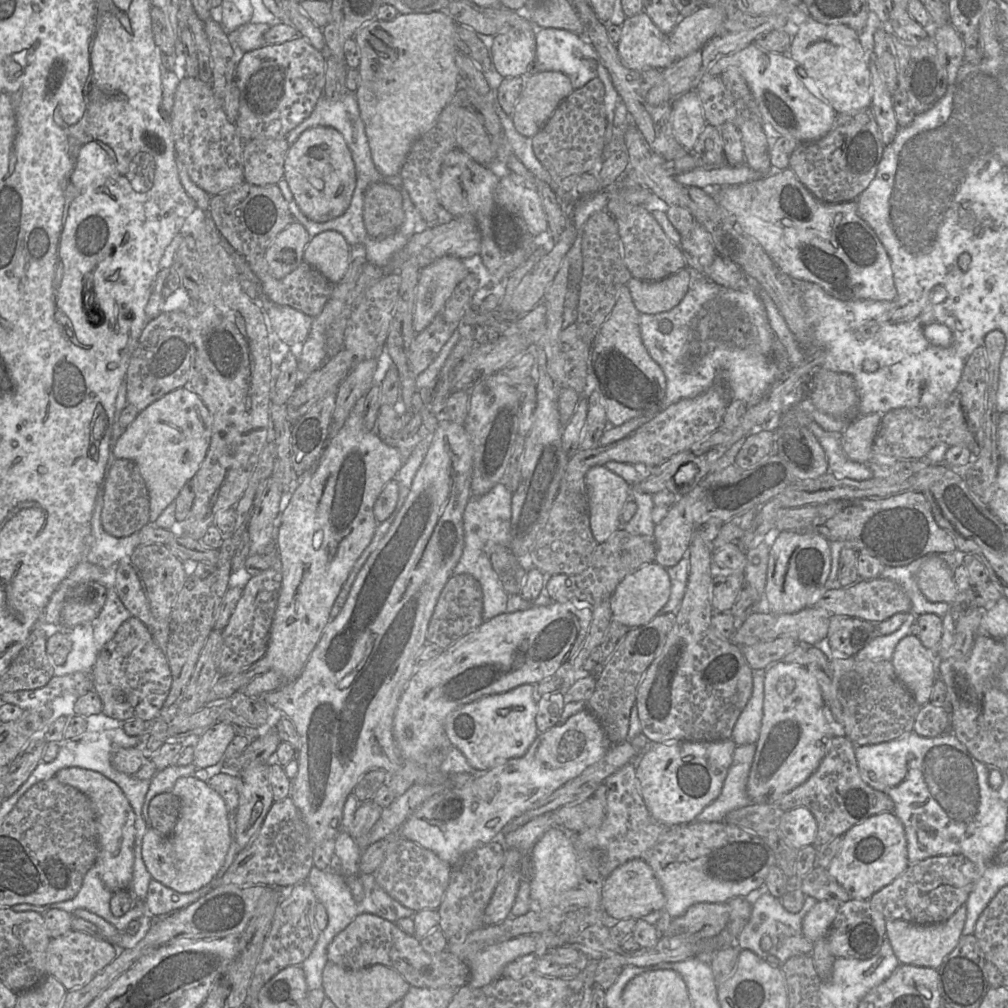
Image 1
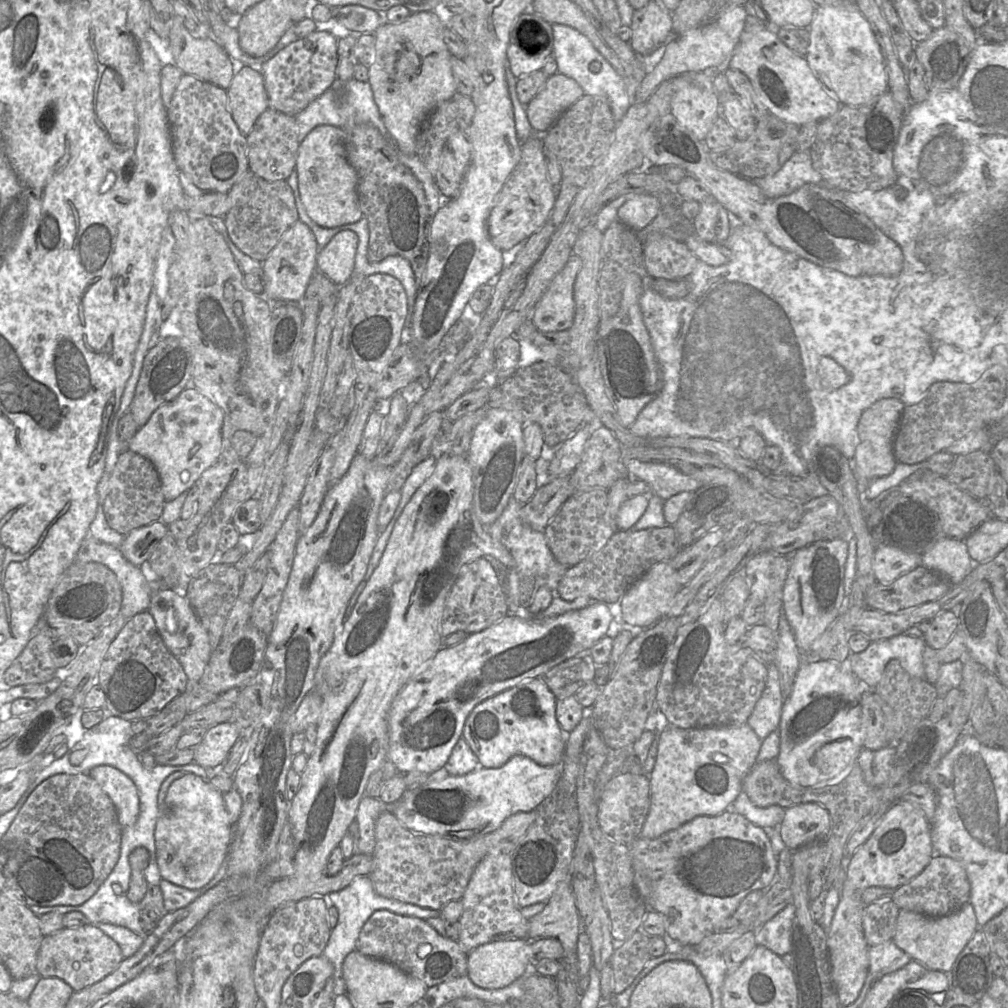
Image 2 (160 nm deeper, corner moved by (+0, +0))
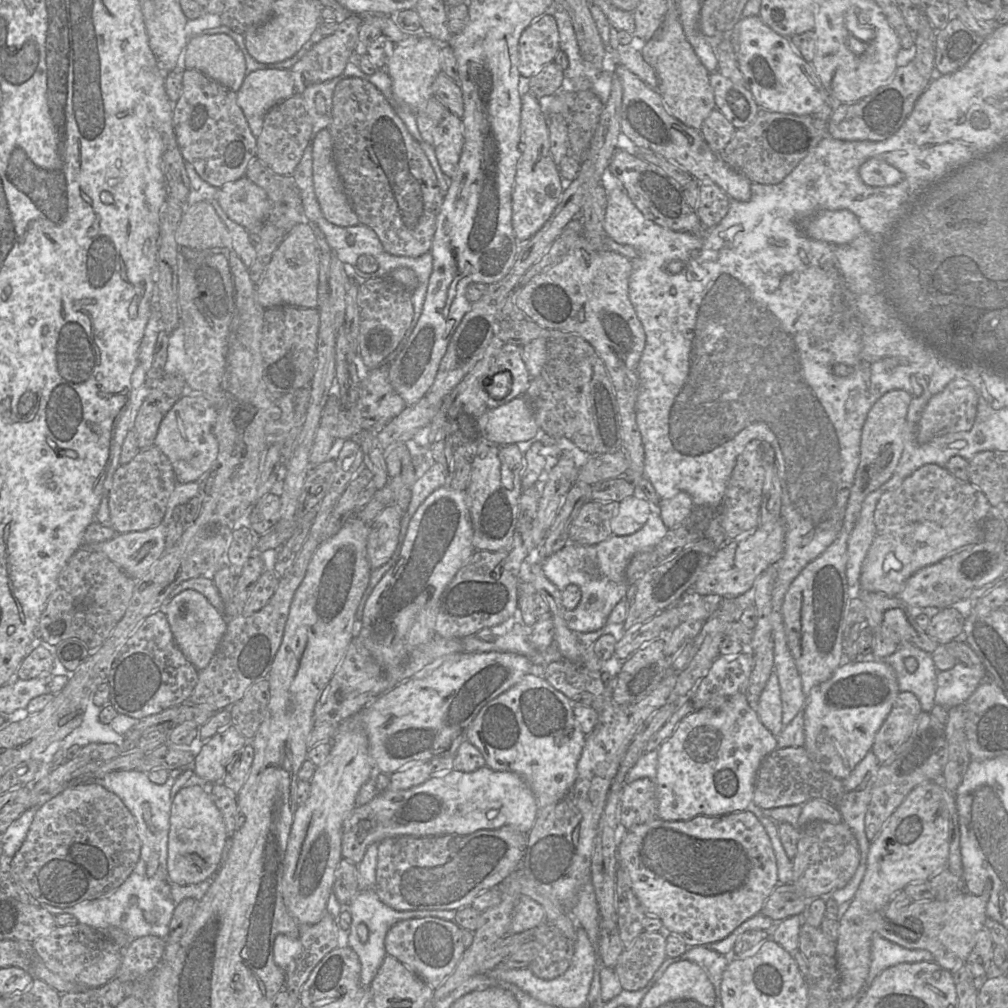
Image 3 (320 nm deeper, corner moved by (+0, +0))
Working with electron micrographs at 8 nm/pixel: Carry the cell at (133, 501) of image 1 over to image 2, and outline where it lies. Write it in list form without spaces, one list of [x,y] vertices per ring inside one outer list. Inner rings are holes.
[[[122,451],[110,475],[103,506],[110,528],[126,536],[132,530],[160,521],[165,504],[160,477],[151,461],[137,453]]]

